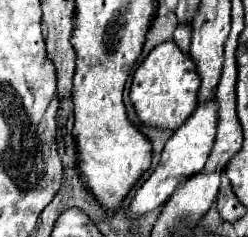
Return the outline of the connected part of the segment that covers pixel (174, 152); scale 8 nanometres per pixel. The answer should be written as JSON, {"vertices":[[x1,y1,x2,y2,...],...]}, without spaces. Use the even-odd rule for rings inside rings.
{"vertices":[[208,98,206,102,198,104,198,108,194,110,194,114,172,134,172,138,166,142,160,164,156,166,156,170,152,172,152,176,134,192,132,204,130,204,130,220,140,218,142,214,154,210,156,206,164,204,172,192,176,190,176,186,180,182,186,182,194,172,200,172,208,160,208,154,214,146,214,138,216,138,216,122,218,122,218,114,216,114,216,98]]}

